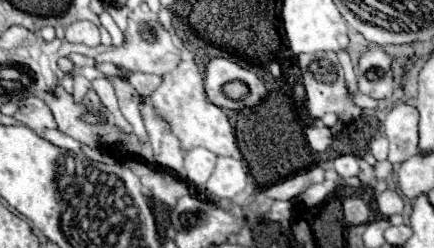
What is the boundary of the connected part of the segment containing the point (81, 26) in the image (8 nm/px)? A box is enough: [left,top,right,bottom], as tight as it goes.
[66,21,100,47]

